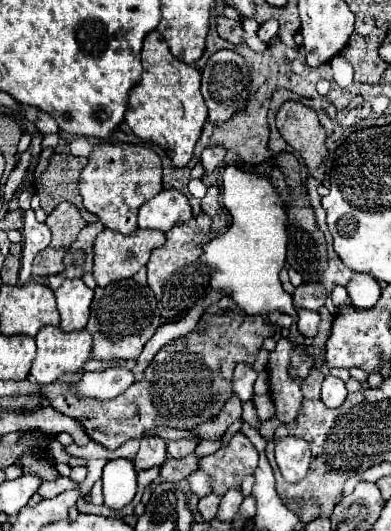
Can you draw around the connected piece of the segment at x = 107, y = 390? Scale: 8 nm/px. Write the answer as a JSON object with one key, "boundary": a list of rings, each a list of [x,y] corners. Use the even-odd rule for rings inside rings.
{"boundary":[[[112,366],[100,372],[84,372],[82,380],[74,386],[80,396],[110,400],[134,384],[134,372],[122,366]]]}

